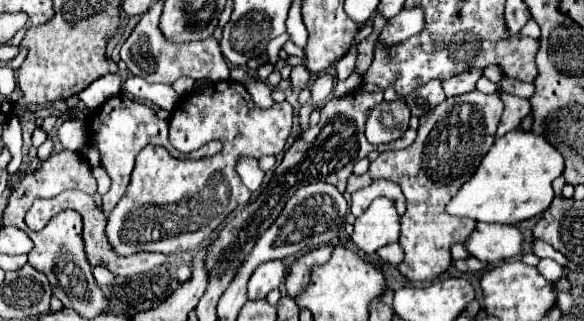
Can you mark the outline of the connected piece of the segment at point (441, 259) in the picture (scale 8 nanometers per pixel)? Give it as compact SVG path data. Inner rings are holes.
M470 91L466 95L448 97L420 119L418 137L410 147L380 153L378 159L370 163L366 175L352 175L348 179L348 193L370 185L374 179L388 179L400 185L408 207L400 219L402 229L398 241L406 257L398 267L406 279L420 283L438 279L450 267L450 245L464 243L470 229L476 227L472 219L448 215L446 203L458 193L462 183L476 171L482 157L490 151L502 111L504 103L498 91L490 95Z

